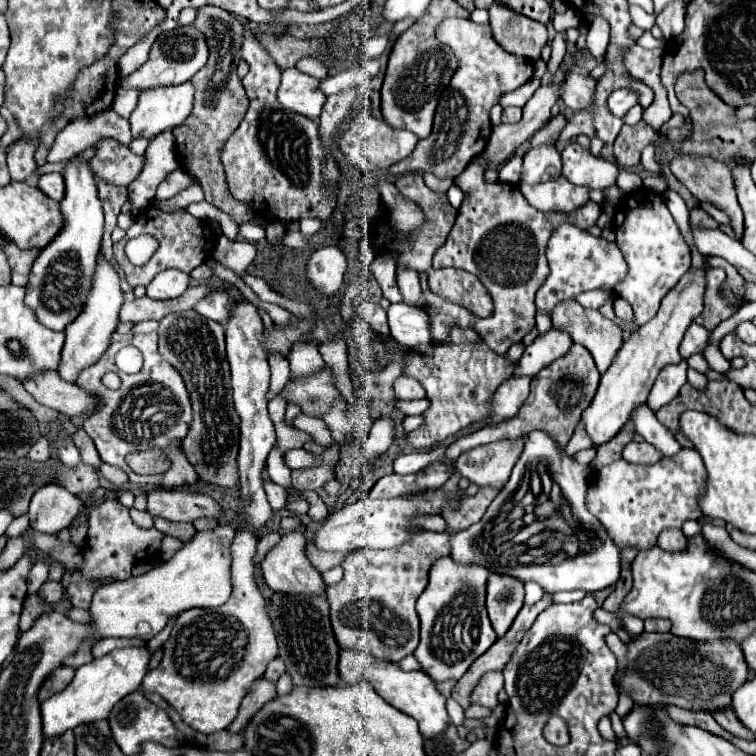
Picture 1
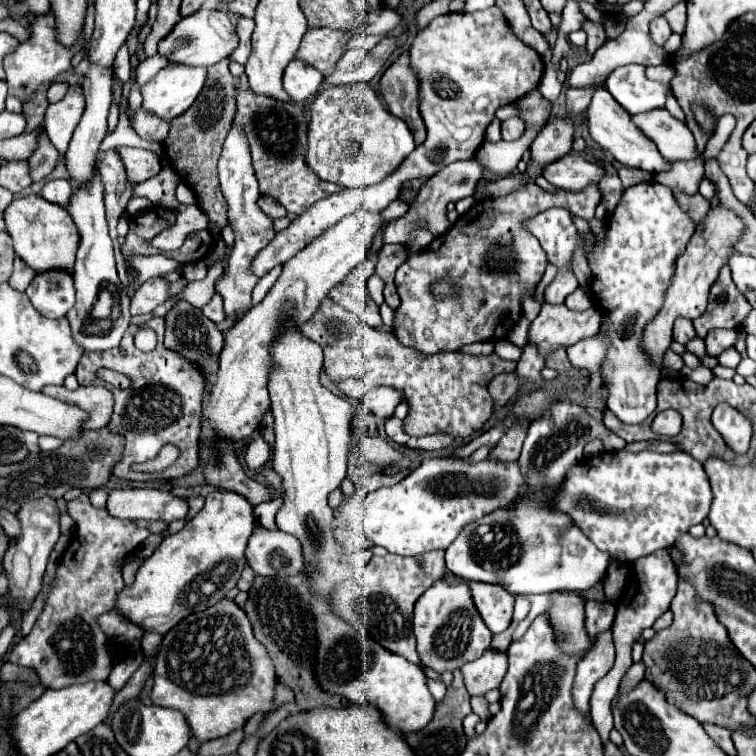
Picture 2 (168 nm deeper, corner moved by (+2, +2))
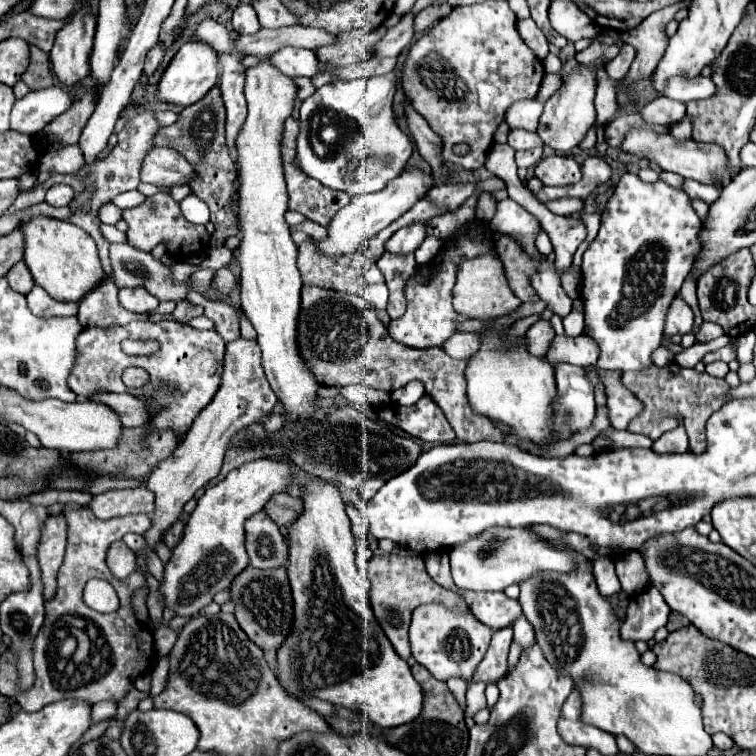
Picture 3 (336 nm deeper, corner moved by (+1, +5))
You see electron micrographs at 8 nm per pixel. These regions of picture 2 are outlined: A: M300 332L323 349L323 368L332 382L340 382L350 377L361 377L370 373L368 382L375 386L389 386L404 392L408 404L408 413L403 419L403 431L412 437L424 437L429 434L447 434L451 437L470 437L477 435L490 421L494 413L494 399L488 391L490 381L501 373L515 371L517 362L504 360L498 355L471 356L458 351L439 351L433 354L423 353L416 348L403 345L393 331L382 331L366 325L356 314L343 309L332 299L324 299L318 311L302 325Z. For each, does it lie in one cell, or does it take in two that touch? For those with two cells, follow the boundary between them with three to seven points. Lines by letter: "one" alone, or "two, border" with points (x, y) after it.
A: one

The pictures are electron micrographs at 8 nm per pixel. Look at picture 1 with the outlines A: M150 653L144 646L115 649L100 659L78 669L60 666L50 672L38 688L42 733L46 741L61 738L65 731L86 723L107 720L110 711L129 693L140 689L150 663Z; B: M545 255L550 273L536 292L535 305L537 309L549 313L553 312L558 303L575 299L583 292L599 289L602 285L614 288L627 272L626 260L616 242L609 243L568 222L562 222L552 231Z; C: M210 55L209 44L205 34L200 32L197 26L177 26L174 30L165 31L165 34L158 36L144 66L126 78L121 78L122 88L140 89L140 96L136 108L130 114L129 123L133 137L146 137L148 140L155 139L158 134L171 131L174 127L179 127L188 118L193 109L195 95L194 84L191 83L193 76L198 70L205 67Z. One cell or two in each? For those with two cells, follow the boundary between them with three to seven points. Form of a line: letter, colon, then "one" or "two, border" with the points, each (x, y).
A: two, border (75, 670), (73, 676), (64, 687), (40, 702)
B: one
C: two, border (190, 81), (186, 80), (179, 84), (154, 86), (141, 90)

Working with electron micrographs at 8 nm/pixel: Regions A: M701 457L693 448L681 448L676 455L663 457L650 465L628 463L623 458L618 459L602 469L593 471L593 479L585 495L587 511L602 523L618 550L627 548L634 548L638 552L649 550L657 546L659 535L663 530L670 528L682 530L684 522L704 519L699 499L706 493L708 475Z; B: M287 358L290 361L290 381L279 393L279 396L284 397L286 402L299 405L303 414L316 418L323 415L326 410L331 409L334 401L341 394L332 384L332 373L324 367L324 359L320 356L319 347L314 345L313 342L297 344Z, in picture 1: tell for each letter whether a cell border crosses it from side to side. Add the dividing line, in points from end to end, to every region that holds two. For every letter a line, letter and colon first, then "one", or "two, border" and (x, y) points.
A: one
B: two, border (323, 367), (307, 376), (295, 377), (290, 380)

